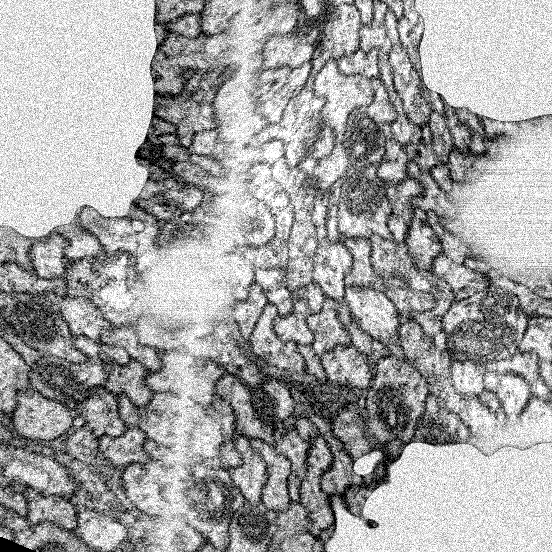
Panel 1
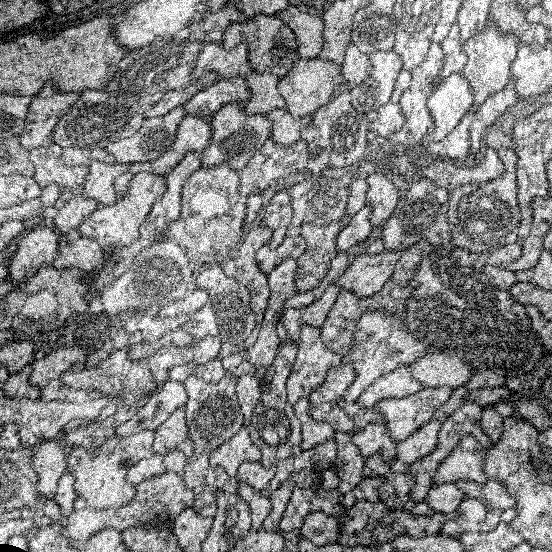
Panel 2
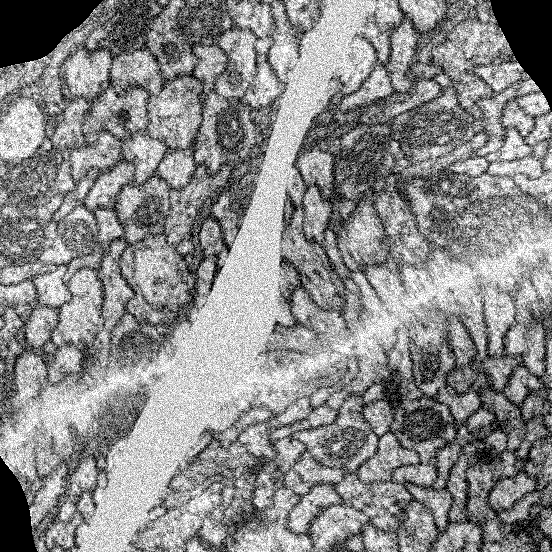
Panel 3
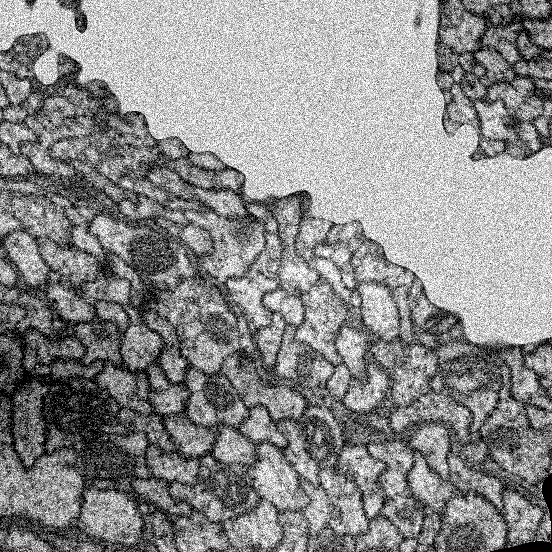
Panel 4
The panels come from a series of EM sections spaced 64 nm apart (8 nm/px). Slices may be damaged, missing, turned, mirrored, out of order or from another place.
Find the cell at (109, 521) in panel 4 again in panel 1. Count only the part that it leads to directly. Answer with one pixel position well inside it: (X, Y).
(40, 419)

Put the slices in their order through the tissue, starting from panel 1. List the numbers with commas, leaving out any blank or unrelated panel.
1, 3, 2, 4

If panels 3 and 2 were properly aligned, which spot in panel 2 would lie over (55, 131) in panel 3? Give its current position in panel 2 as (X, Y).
(196, 26)

